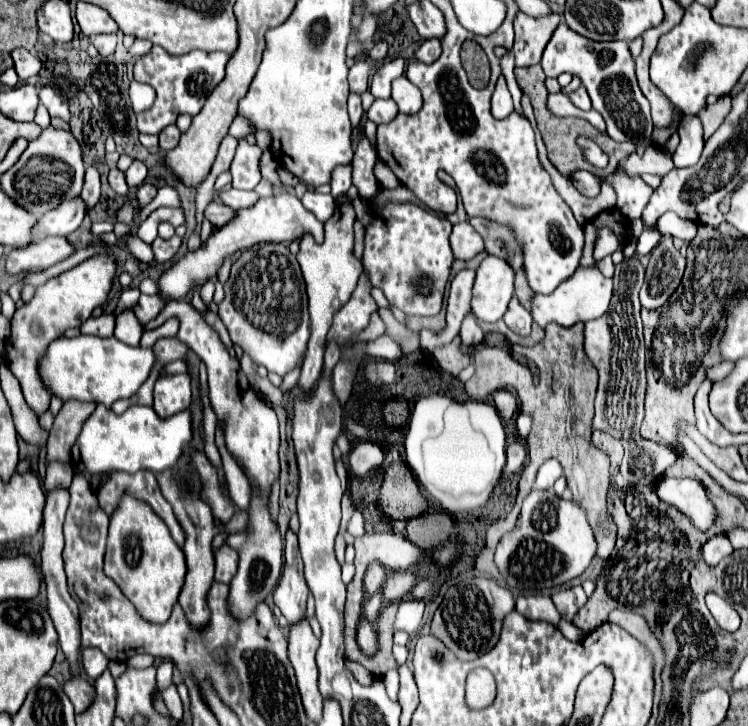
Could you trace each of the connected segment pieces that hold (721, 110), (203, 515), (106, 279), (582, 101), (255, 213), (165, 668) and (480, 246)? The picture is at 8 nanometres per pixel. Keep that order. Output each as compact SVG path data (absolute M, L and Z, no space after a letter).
M722 96L718 98L716 104L712 106L704 106L698 112L698 118L702 120L702 128L704 128L704 140L708 140L724 122L724 118L728 116L728 112L732 110L732 98L730 96Z
M184 454L184 456L180 458L180 462L178 462L172 470L164 470L164 472L156 474L156 478L158 478L158 484L160 484L160 488L162 488L164 498L172 504L174 514L176 514L176 518L178 518L178 522L180 522L184 534L186 534L186 544L184 544L182 550L184 550L184 554L186 554L188 574L186 574L186 582L184 582L184 588L182 588L182 592L180 592L178 602L180 602L184 614L186 614L186 620L188 620L194 628L204 628L204 626L208 624L208 620L210 620L210 612L208 612L208 588L210 588L212 582L214 582L214 554L212 554L212 548L210 548L212 538L222 532L229 534L244 532L247 528L248 513L246 511L240 511L234 515L232 520L225 526L216 526L208 504L204 504L204 502L198 498L198 488L200 488L200 486L198 486L198 480L196 480L194 476L192 476L192 486L190 486L190 490L186 492L186 496L182 496L182 490L180 490L180 486L178 486L178 482L176 482L176 476L178 476L180 472L186 472L186 470L188 470L188 454Z
M108 254L92 256L90 260L78 264L76 268L62 272L60 276L38 286L34 298L16 310L12 318L12 336L6 340L6 360L12 374L18 378L26 404L40 416L48 410L52 394L44 388L40 380L40 358L48 350L48 344L64 334L68 328L78 328L84 320L90 318L96 306L102 306L112 290L116 278L116 258Z
M580 86L580 88L574 90L574 92L570 92L568 98L570 98L578 108L582 108L582 110L590 110L590 98L588 98L588 92L586 92L584 86Z
M280 192L276 196L262 198L252 208L238 210L236 218L230 224L226 224L224 228L220 228L214 236L210 236L208 244L204 248L198 248L196 252L188 252L182 260L178 260L178 264L174 264L168 272L164 272L158 282L160 294L166 300L182 298L194 284L198 284L198 282L204 284L208 280L208 276L216 274L218 268L222 266L222 260L226 256L232 256L236 250L246 250L260 242L294 242L294 240L302 238L304 234L310 234L310 236L314 236L316 242L320 242L320 240L324 240L324 224L312 212L308 212L294 194Z
M166 660L157 667L156 681L158 690L163 691L164 688L168 688L172 684L172 662Z
M468 222L454 224L450 234L450 246L452 246L454 258L460 258L460 260L470 260L484 250L484 242L480 234Z

